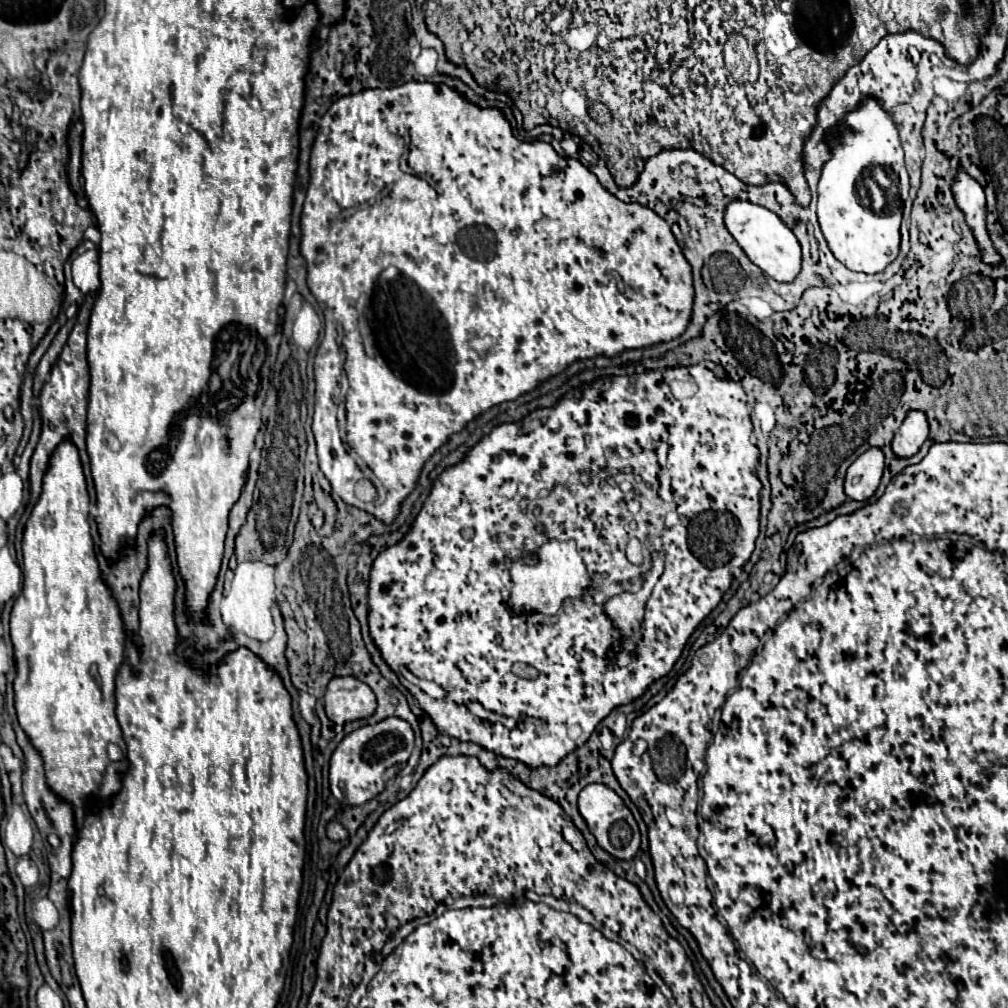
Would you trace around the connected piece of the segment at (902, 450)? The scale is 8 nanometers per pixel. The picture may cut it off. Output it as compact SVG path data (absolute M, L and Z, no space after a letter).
M908 411L900 429L894 433L892 449L898 457L912 457L928 439L928 419L922 411Z

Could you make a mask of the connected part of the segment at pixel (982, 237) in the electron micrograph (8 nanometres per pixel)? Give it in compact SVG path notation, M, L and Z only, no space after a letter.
M960 169L958 175L956 175L956 181L952 185L952 191L954 191L958 207L966 215L966 221L968 221L976 241L980 243L984 261L990 263L990 265L1000 263L1000 257L994 251L992 241L990 241L990 237L986 233L986 217L984 217L986 215L986 199L984 199L982 187Z

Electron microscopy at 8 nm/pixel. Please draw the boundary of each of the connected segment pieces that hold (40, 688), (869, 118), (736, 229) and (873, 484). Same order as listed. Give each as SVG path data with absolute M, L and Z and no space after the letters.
M64 439L48 459L42 495L26 521L22 539L24 583L10 613L10 635L16 653L14 703L18 721L44 759L50 789L74 807L88 803L86 793L96 793L106 803L120 789L122 763L108 759L108 743L116 743L122 751L126 747L116 719L114 697L114 679L124 661L124 623L120 607L100 575L88 523L88 507L90 497L80 455L76 445Z
M866 99L860 109L846 115L846 123L852 127L850 133L842 133L830 141L832 159L824 163L822 177L818 183L818 223L828 241L834 257L850 271L880 273L884 271L900 251L900 221L902 205L908 199L908 173L904 167L904 153L898 139L898 129L892 123L876 99Z
M736 199L726 207L726 227L738 241L738 245L744 249L748 259L756 263L774 281L790 283L800 273L800 263L802 263L800 243L776 213L768 211L766 207L754 205L750 201Z
M870 447L864 455L856 457L856 461L846 471L844 491L848 497L856 501L864 501L874 495L878 489L880 477L884 471L884 453L880 447Z

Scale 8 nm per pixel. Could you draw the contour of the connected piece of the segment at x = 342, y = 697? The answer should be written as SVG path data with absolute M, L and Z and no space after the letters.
M352 675L332 677L326 687L324 707L330 721L344 725L346 721L370 717L376 711L376 695L364 681Z

